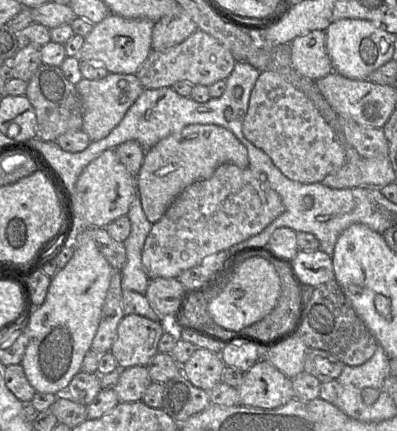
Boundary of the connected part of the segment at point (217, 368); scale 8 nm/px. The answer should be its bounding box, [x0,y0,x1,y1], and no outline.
[182,348,225,391]

